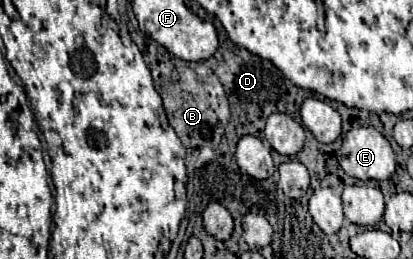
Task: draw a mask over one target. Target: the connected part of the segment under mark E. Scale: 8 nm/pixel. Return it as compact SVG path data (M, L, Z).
M351 127L337 151L341 169L355 179L389 179L395 171L395 151L373 127Z

